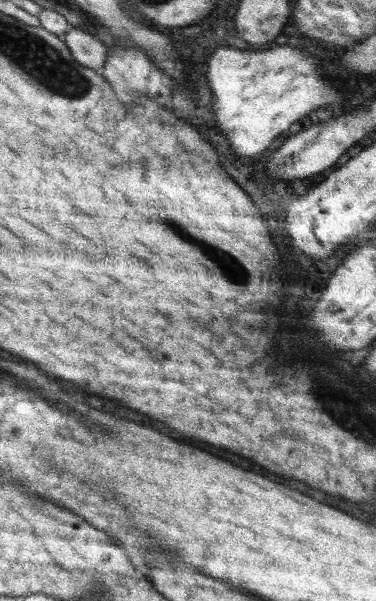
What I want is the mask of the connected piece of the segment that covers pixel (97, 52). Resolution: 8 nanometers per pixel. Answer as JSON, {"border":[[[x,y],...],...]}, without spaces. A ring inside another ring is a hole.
{"border":[[[69,25],[64,41],[71,51],[71,55],[79,64],[83,64],[87,68],[105,66],[107,47],[89,31]]]}

